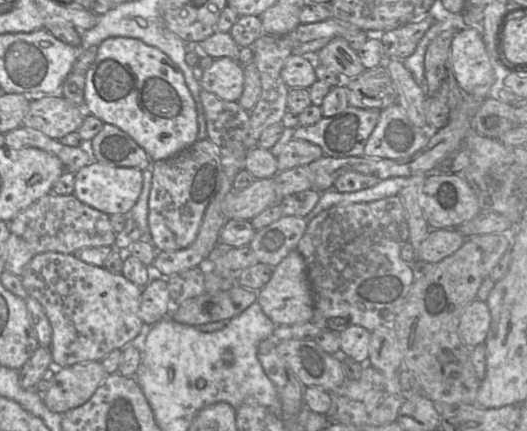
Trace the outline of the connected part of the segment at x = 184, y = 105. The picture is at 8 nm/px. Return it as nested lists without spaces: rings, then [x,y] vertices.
[[[126,37],[107,38],[97,48],[96,58],[85,74],[84,110],[87,111],[87,114],[94,115],[104,123],[115,125],[126,132],[147,152],[152,161],[171,158],[198,140],[198,121],[195,101],[185,83],[181,70],[165,53],[156,47],[145,44],[139,39]]]

